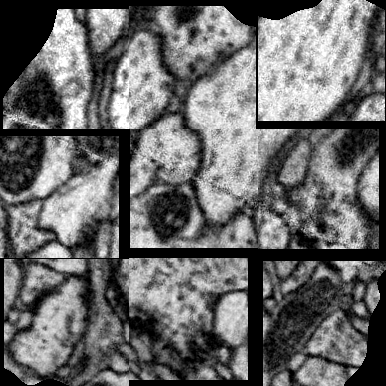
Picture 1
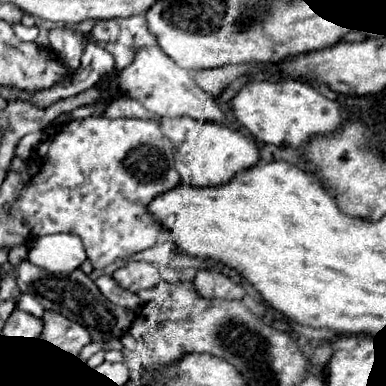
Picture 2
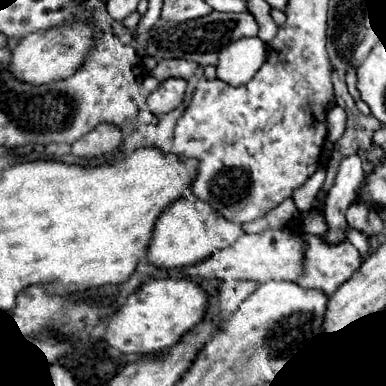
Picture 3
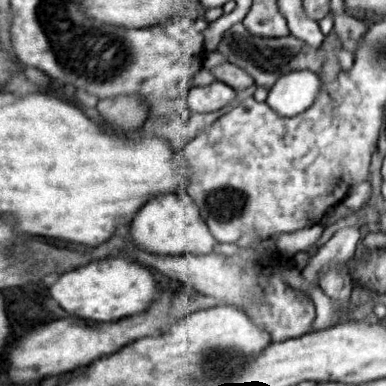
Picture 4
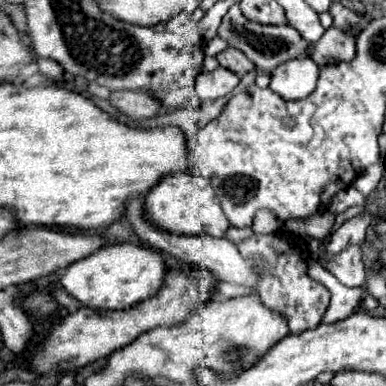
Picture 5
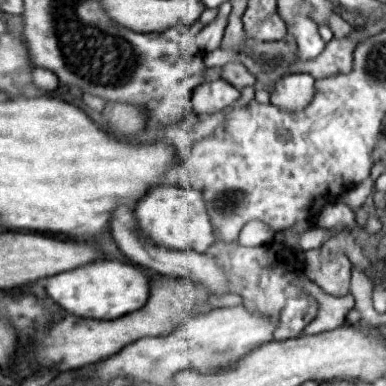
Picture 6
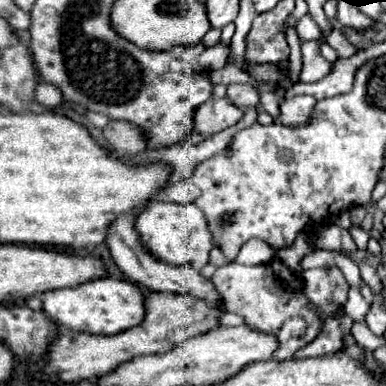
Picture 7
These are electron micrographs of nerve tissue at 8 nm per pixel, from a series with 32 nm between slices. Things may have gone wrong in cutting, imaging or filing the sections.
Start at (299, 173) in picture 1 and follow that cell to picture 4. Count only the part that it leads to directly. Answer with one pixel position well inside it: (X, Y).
(128, 115)

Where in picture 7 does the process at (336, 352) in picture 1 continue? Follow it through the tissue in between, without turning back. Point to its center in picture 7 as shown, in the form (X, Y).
(266, 44)

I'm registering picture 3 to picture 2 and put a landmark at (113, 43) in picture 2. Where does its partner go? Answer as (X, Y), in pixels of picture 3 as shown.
(334, 258)

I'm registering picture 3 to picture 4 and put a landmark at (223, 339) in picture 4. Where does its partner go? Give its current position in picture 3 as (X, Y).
(283, 312)

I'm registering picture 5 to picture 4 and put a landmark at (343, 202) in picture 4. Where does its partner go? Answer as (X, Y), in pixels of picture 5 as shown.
(352, 186)

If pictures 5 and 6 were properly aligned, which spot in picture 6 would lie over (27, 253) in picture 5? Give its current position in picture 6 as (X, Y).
(17, 258)

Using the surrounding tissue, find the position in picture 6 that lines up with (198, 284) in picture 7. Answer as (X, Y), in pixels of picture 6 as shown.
(200, 266)

